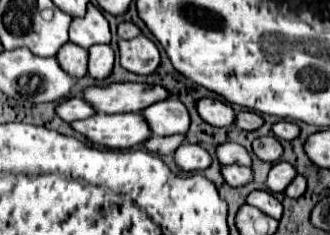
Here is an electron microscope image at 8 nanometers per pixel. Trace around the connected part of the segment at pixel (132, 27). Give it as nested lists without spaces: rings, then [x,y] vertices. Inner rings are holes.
[[[120,22],[120,24],[118,24],[118,36],[120,36],[120,38],[130,40],[130,38],[136,38],[138,34],[140,34],[140,30],[138,30],[136,24],[132,24],[132,22]]]

